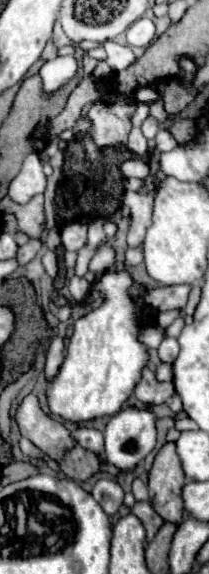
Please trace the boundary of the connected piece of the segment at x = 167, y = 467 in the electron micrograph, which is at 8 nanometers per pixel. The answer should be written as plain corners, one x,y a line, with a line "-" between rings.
167,442
155,456
153,468
149,470
149,496
155,512
165,520
179,524
183,518
181,490
185,474
175,452
175,444

